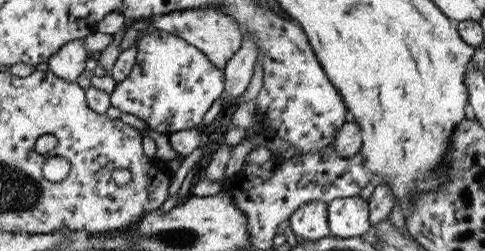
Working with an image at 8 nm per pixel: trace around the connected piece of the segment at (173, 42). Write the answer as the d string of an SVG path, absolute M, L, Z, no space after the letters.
M155 30L142 35L136 43L136 57L130 73L116 83L114 90L109 94L109 103L118 108L119 112L133 114L152 130L165 134L175 133L183 130L192 130L201 124L204 113L212 106L216 99L220 99L223 92L223 70L214 66L195 46L188 44L185 40L168 34L167 32Z

